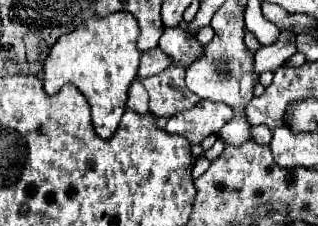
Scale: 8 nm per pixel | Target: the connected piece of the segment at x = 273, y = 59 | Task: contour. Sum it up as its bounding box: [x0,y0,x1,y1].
[252,31,296,73]

